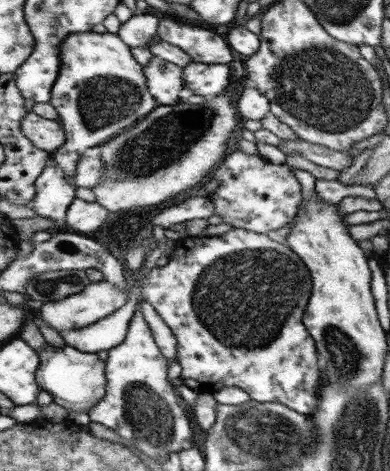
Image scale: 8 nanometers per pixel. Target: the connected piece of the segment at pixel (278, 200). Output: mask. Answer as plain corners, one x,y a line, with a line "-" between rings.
243,151
227,153
221,163
213,169
211,178
218,181
216,188
208,194
213,203
213,214
218,215
223,223
232,225
234,228
246,229
253,233
266,234
268,231
275,231
290,223
296,214
296,209
302,199
301,188
293,169
283,164
271,164
258,155
245,155

